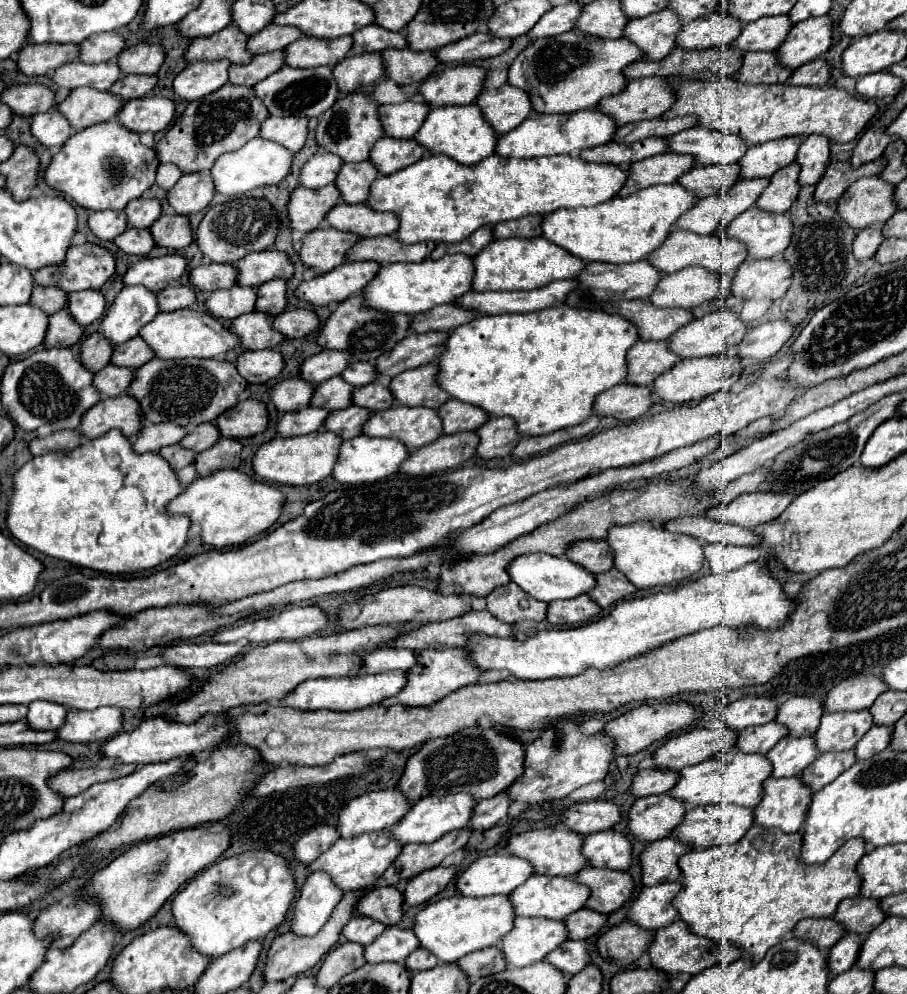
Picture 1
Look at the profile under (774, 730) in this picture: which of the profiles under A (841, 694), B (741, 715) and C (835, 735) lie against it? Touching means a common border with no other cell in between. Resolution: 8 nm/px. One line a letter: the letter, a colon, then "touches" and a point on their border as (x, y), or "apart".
A: apart
B: touches (756, 725)
C: apart

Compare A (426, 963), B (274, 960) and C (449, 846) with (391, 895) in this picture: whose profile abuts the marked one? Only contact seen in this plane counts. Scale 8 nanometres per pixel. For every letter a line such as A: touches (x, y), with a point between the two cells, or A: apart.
A: apart
B: touches (356, 901)
C: touches (387, 884)

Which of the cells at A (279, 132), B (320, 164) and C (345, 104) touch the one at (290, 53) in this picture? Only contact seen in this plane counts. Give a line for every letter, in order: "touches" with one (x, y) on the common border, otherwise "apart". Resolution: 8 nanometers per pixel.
A: apart
B: apart
C: apart

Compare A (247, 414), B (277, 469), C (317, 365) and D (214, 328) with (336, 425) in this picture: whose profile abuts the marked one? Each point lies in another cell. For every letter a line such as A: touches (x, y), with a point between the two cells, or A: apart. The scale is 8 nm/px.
A: apart
B: touches (334, 432)
C: apart
D: apart

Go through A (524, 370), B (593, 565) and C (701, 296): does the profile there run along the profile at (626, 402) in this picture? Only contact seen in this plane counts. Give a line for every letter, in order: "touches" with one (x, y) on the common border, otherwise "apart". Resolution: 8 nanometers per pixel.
A: touches (601, 392)
B: apart
C: apart

